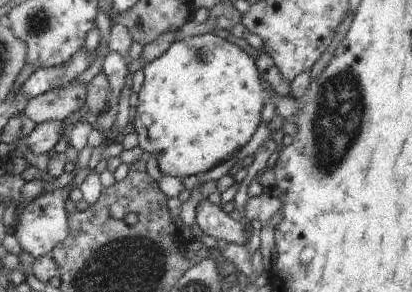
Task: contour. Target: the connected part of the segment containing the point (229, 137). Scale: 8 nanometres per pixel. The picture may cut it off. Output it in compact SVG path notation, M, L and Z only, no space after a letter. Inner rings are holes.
M202 34L173 42L160 57L147 63L143 73L145 81L131 121L141 149L159 155L157 163L161 174L179 179L205 174L241 151L262 123L265 90L256 62L245 50L217 35Z

